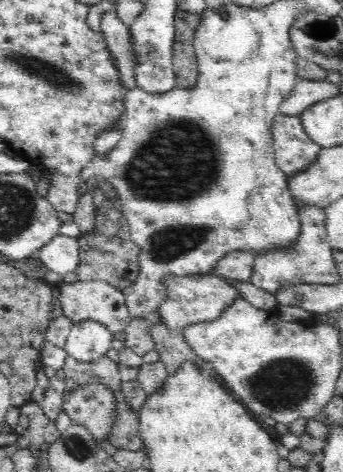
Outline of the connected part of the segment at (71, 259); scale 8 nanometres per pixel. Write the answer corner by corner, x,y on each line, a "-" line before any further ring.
56,235
40,250
40,261
51,271
71,278
80,264
78,238

